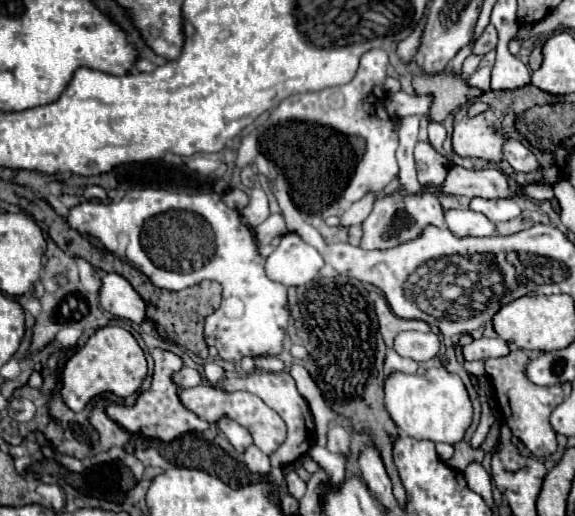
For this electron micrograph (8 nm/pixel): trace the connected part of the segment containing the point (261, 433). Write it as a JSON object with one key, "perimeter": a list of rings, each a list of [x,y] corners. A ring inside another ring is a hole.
{"perimeter":[[[199,384],[195,388],[189,388],[189,390],[181,390],[179,392],[179,400],[181,404],[191,410],[193,414],[197,414],[201,420],[205,422],[217,422],[223,414],[229,414],[233,420],[237,420],[241,426],[245,426],[249,430],[249,434],[253,436],[255,440],[255,446],[259,450],[263,450],[265,454],[277,450],[283,440],[287,438],[287,426],[285,422],[281,420],[281,416],[271,410],[259,396],[255,394],[249,394],[249,392],[221,392],[219,386],[211,386],[211,384]]]}

